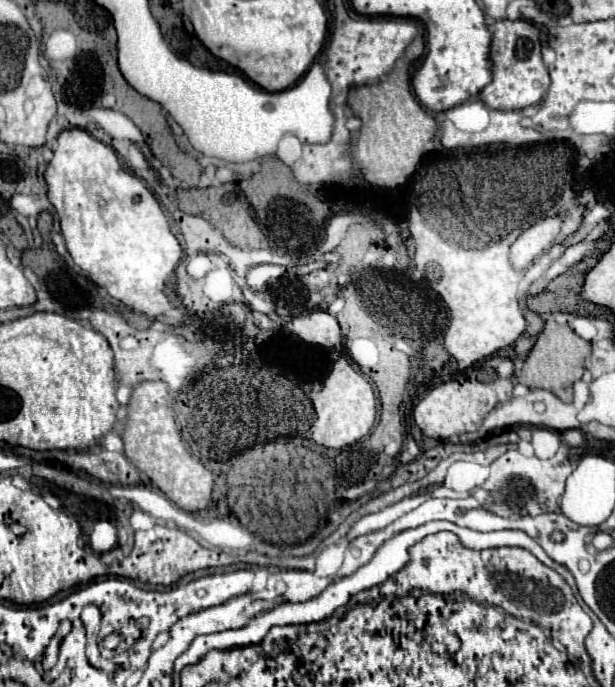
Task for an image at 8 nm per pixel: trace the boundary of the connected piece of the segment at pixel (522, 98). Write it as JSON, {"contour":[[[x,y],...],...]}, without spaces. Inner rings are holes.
{"contour":[[[524,19],[496,21],[492,27],[492,69],[494,79],[484,87],[480,99],[492,109],[524,109],[530,105],[538,105],[550,87],[550,75],[542,61],[542,39],[540,29]]]}

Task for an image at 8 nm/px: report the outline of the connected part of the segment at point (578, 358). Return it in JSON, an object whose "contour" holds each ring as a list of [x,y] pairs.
{"contour":[[[546,317],[546,325],[542,333],[538,335],[536,345],[532,347],[528,359],[524,361],[524,369],[518,377],[518,381],[530,389],[540,387],[546,391],[556,393],[562,401],[572,401],[572,385],[582,377],[584,373],[584,361],[592,351],[592,345],[578,337],[568,325],[562,325],[552,321],[552,317]]]}

